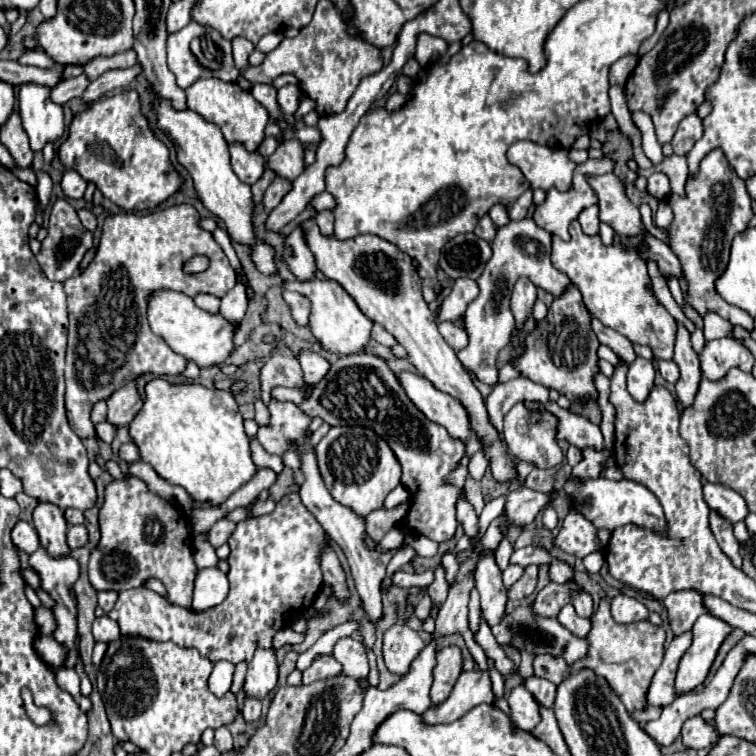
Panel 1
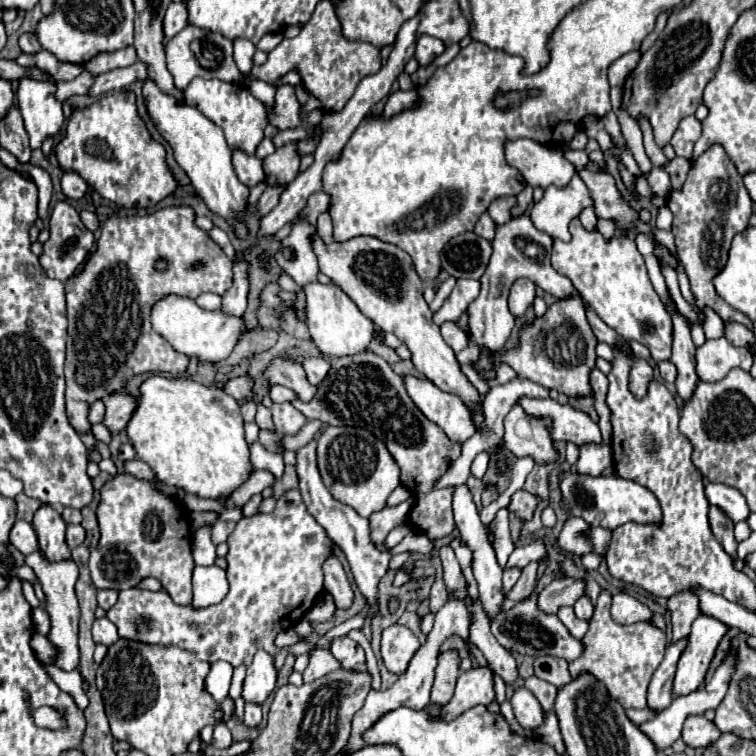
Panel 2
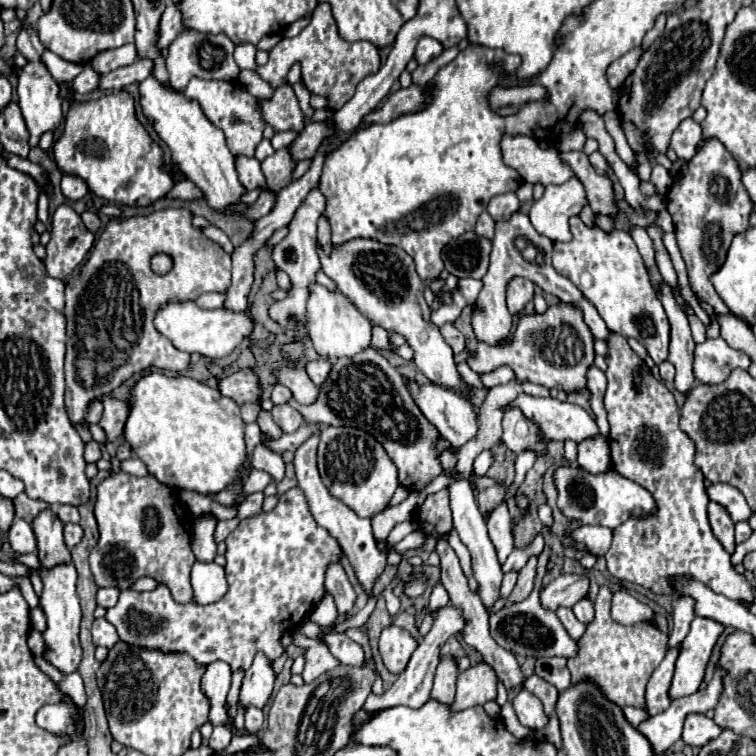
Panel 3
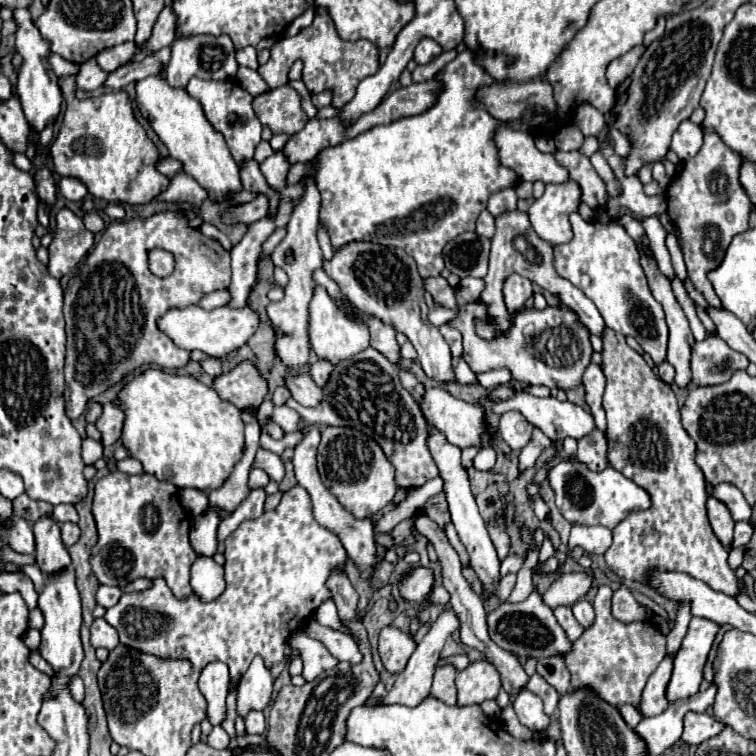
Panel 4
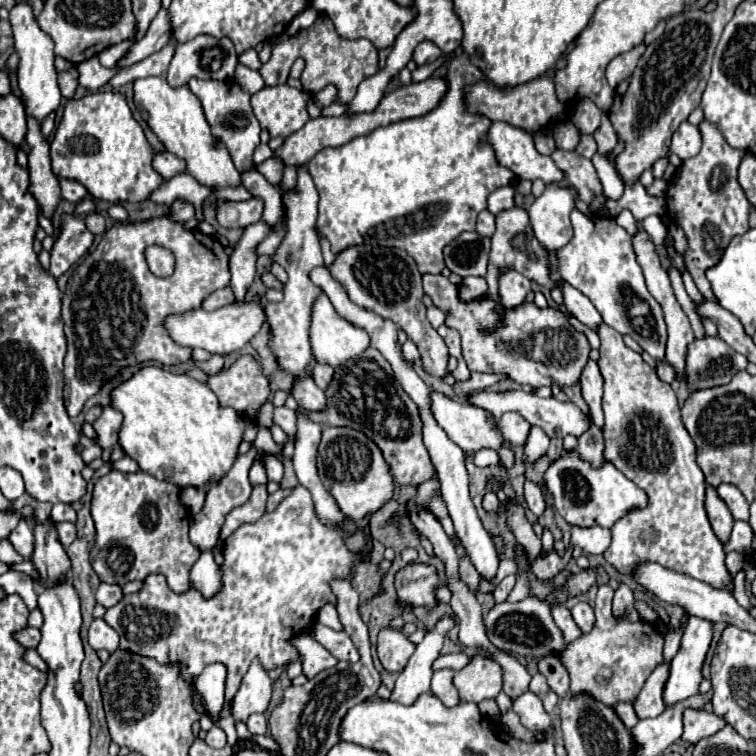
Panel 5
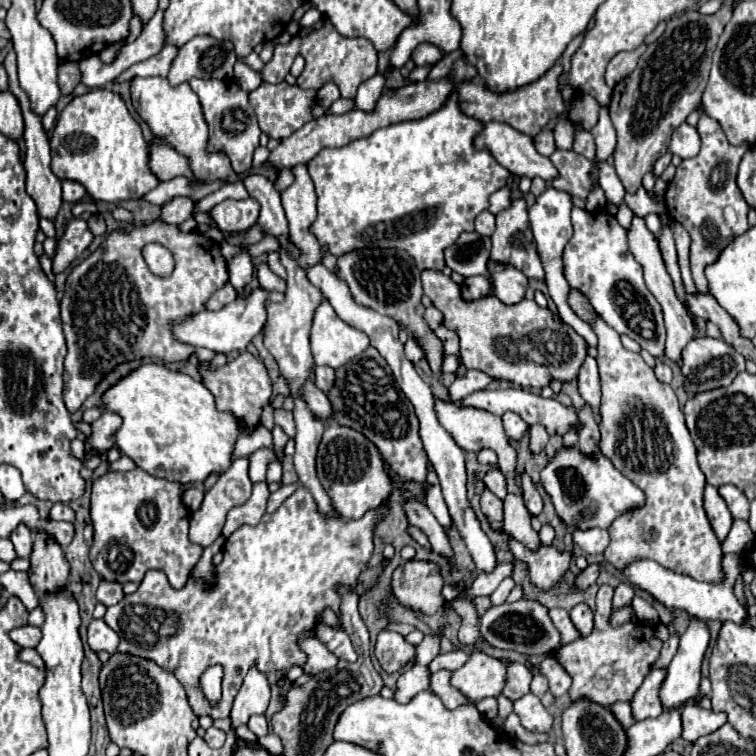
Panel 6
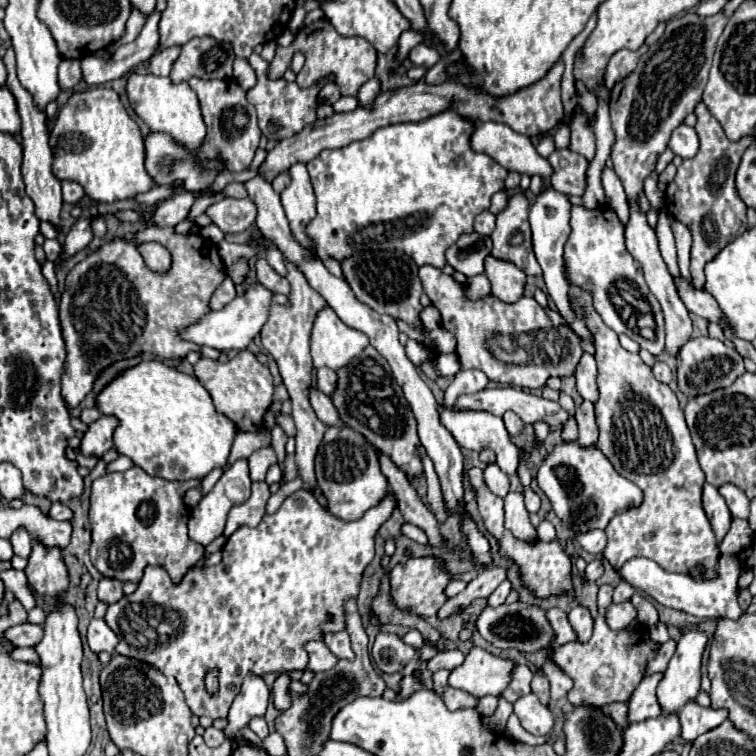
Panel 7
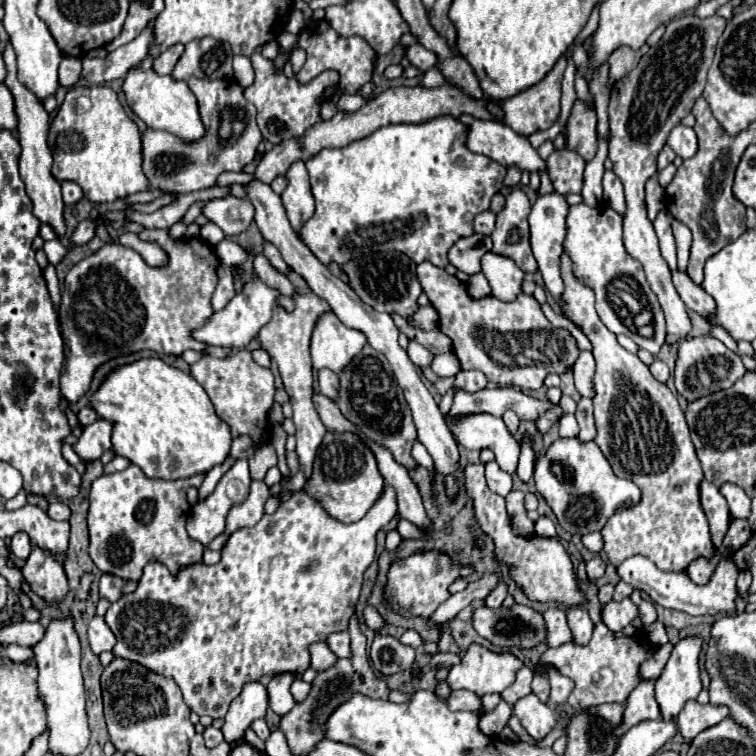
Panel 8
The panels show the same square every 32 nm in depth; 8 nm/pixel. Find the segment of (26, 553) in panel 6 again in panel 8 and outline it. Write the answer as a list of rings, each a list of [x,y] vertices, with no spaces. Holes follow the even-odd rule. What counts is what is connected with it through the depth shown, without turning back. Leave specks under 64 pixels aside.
[[[16,532],[16,536],[10,538],[10,546],[12,546],[12,554],[26,560],[32,552],[32,544],[30,544],[30,536],[26,532]]]

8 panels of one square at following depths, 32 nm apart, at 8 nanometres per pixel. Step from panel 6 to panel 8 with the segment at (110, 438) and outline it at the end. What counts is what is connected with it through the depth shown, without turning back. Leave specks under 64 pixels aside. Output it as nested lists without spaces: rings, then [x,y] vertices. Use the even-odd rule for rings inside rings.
[[[98,418],[94,424],[86,426],[78,442],[74,444],[74,452],[84,460],[98,460],[106,450],[112,448],[112,422]]]

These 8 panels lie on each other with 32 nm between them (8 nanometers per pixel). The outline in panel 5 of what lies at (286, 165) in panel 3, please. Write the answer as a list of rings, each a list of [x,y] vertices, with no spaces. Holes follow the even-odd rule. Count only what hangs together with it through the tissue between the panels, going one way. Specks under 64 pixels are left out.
[[[276,156],[268,158],[266,162],[262,162],[262,164],[258,166],[258,170],[266,176],[266,180],[268,180],[272,186],[276,186],[276,188],[280,188],[284,168],[286,168],[286,166],[284,166],[284,162],[282,162],[280,158],[276,158]]]

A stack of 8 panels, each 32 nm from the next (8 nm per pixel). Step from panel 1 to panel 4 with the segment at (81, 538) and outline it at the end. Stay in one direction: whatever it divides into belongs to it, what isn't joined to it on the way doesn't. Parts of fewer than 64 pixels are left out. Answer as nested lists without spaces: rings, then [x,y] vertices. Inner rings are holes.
[[[72,522],[62,524],[62,540],[64,540],[66,546],[72,546],[78,538],[80,538],[80,528],[78,528],[78,524],[72,524]]]

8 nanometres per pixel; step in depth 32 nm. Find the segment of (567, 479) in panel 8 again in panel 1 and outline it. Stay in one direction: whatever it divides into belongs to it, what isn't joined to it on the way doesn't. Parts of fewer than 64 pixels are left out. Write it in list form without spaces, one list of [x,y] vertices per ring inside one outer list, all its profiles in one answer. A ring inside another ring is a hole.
[[[600,476],[596,480],[586,480],[584,484],[580,484],[580,480],[570,480],[564,488],[568,496],[576,500],[576,508],[580,508],[580,512],[584,512],[584,516],[588,516],[588,520],[592,520],[596,528],[614,530],[624,524],[636,524],[638,528],[646,528],[660,536],[668,536],[668,524],[658,498],[646,486],[634,480],[616,482]]]

